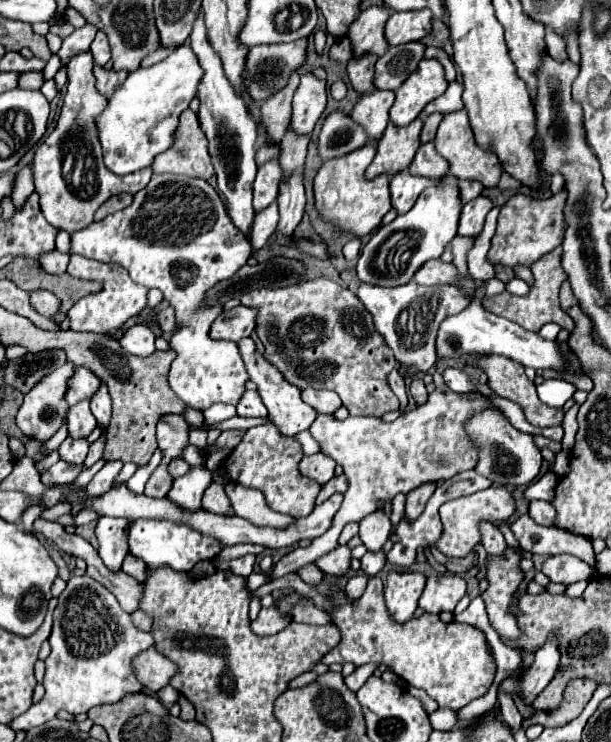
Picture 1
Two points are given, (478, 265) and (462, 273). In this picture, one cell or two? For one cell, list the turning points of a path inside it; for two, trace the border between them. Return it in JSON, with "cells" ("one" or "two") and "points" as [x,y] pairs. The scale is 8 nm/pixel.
{"cells":"two","points":[[471,279],[469,268],[467,265],[467,257],[469,251],[473,249],[473,245],[475,245],[477,236]]}

